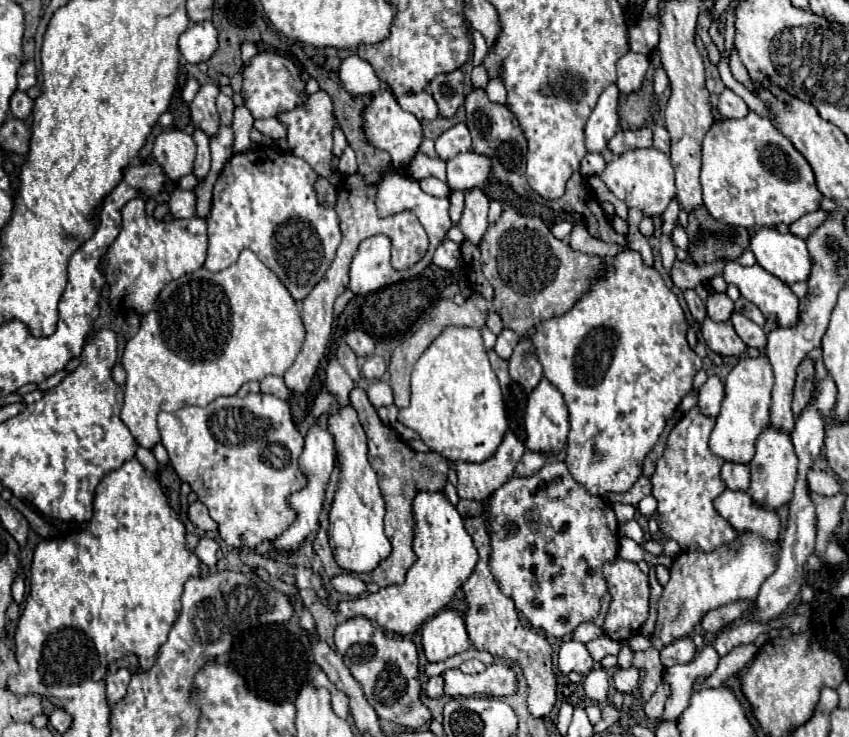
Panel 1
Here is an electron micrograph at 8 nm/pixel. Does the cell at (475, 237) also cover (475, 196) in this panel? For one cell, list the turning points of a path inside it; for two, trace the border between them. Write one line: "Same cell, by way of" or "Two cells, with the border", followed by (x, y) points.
Same cell, by way of (478, 229)

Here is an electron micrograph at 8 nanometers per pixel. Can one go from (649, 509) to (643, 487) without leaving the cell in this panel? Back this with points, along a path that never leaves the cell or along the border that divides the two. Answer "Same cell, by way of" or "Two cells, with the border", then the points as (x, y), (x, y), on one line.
Two cells, with the border (637, 509), (640, 501), (644, 497), (651, 494)

